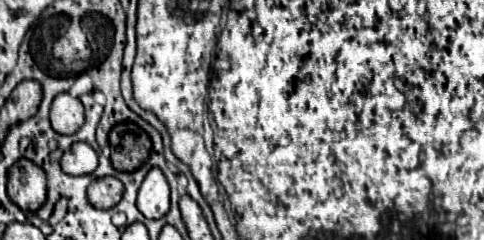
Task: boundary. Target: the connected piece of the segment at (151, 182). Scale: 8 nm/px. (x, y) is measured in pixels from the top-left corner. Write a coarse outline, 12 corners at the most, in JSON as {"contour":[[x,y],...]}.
{"contour":[[152,167],[140,185],[136,207],[146,219],[170,209],[164,173]]}

